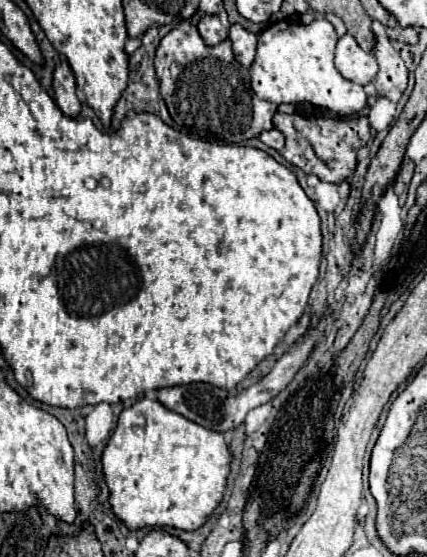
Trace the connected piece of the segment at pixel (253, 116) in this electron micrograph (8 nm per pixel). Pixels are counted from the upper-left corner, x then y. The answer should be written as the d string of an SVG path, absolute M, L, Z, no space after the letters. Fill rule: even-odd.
M180 21L170 33L162 37L156 49L154 67L160 77L160 95L170 111L170 117L174 119L174 123L182 133L208 143L240 143L260 135L266 129L272 129L272 117L276 113L276 105L270 101L260 101L254 95L250 87L248 69L244 69L234 59L228 39L214 47L202 45L202 39L198 37L198 29L188 21Z

